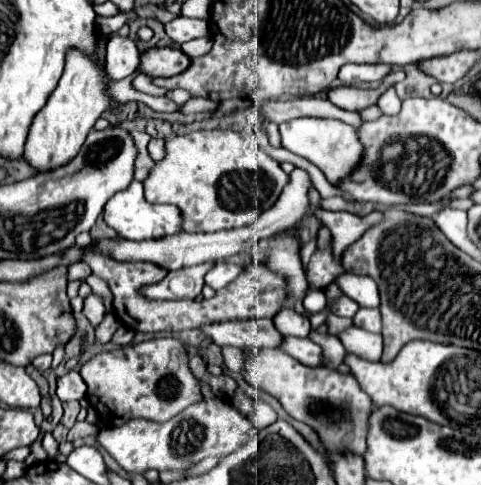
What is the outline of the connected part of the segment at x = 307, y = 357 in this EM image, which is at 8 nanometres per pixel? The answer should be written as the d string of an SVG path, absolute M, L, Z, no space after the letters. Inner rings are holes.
M286 337L282 351L294 357L296 361L308 365L308 367L322 367L324 365L324 353L322 347L316 345L310 339L298 339L298 337Z

